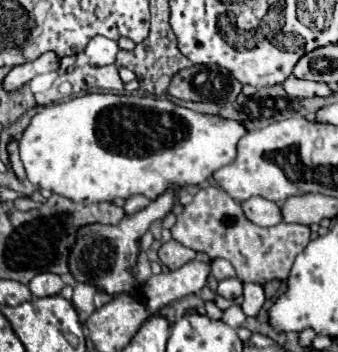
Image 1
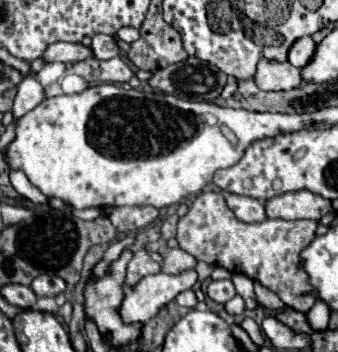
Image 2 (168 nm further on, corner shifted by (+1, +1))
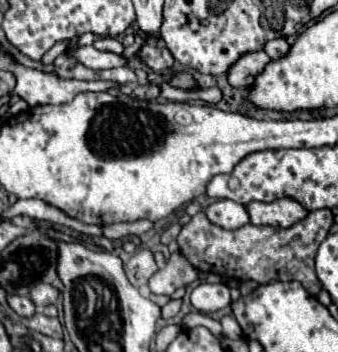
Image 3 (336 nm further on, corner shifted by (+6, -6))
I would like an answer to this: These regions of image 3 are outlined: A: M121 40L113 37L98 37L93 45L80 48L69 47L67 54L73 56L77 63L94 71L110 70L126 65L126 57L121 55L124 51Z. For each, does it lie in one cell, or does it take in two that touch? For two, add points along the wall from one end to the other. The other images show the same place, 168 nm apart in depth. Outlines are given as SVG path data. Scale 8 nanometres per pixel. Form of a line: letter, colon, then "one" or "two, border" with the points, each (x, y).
A: two, border (92, 45), (99, 50), (108, 50), (120, 54)

